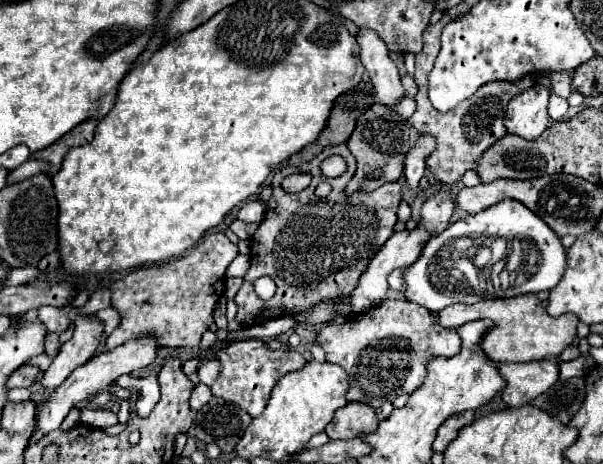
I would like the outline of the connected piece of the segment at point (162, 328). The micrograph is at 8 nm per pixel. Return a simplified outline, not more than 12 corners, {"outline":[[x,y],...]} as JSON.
{"outline":[[223,232],[111,286],[131,338],[197,348],[237,244]]}

